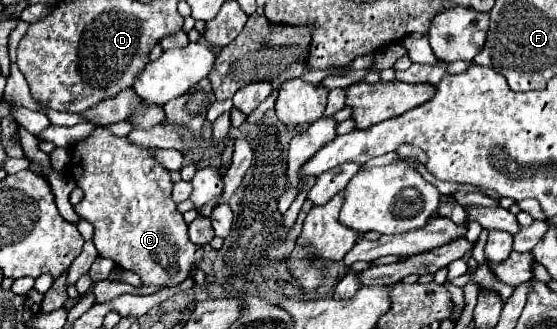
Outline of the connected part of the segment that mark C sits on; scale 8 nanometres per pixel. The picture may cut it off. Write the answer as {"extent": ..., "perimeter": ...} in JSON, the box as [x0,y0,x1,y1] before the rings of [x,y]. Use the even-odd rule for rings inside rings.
{"extent":[69,127,203,287],"perimeter":[[[95,127],[87,139],[71,147],[69,173],[73,175],[77,187],[83,189],[83,199],[73,209],[81,219],[89,221],[95,227],[93,243],[99,251],[99,257],[109,257],[119,267],[137,273],[143,285],[173,287],[185,281],[189,277],[189,271],[197,267],[197,261],[201,261],[203,257],[203,249],[189,241],[187,223],[177,211],[175,201],[171,199],[171,175],[155,159],[155,153],[151,149],[135,147],[127,137],[113,135],[109,127]]]}

